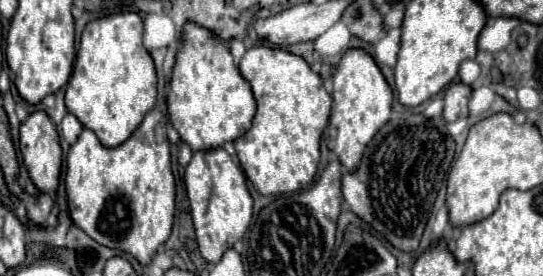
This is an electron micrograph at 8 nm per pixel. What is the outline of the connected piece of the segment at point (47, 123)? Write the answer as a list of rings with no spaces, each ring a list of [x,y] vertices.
[[[46,112],[30,114],[20,126],[20,154],[34,186],[46,194],[56,192],[62,148],[56,126]]]

